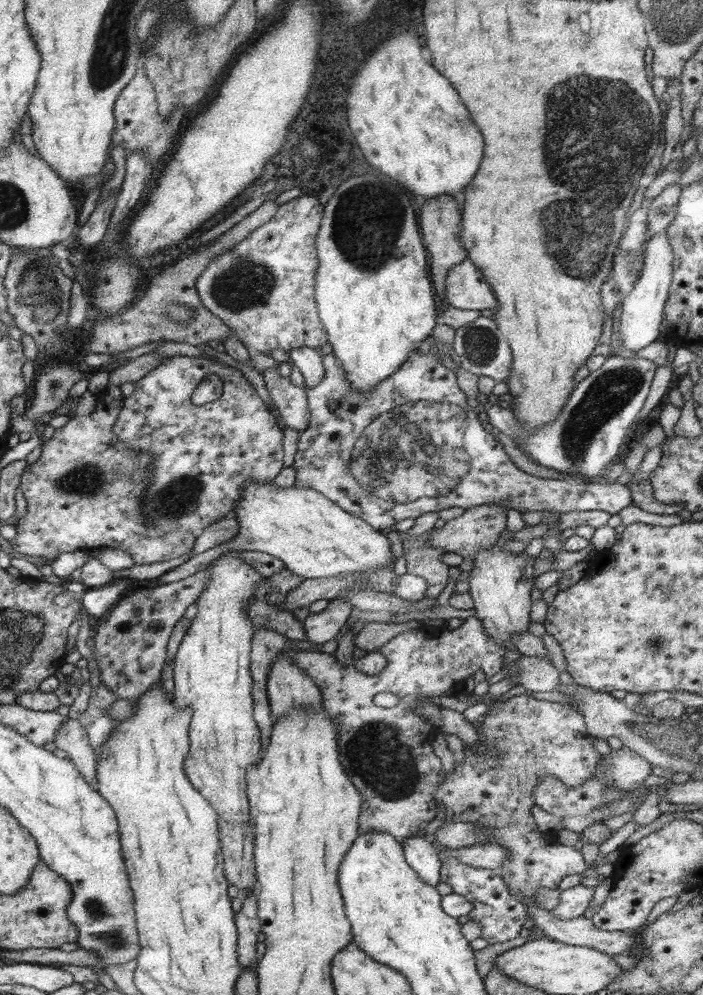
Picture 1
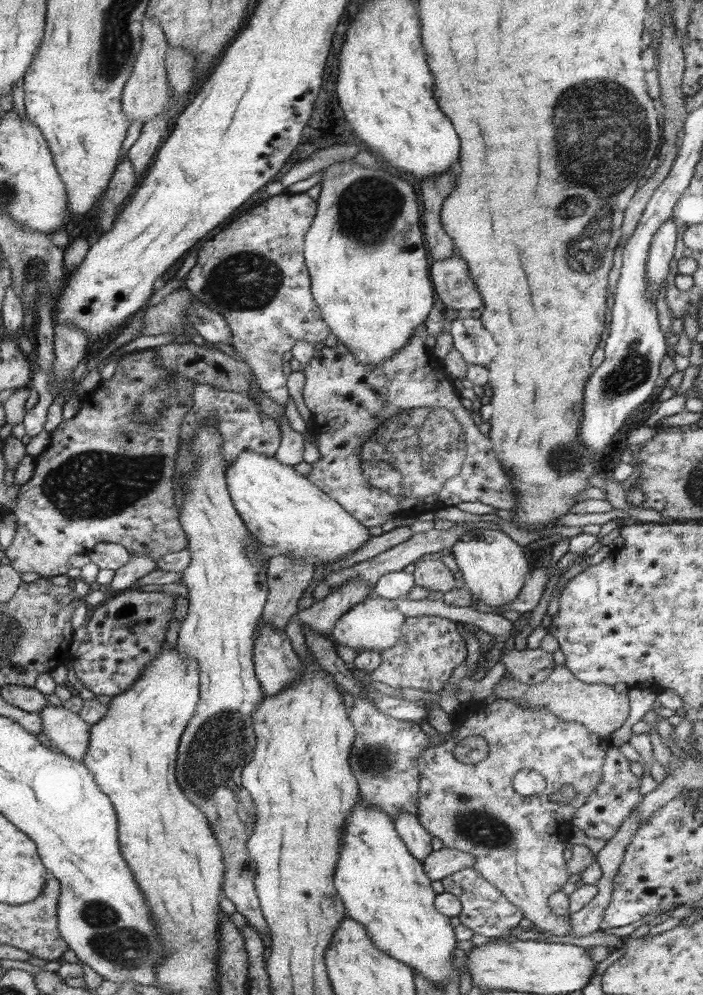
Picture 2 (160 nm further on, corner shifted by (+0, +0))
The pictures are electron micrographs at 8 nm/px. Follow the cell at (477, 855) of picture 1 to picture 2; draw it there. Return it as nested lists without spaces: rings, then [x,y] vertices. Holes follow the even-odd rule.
[[[444,847],[436,852],[430,852],[421,862],[426,874],[429,874],[432,880],[442,881],[446,876],[458,870],[474,866],[476,859],[460,850]]]

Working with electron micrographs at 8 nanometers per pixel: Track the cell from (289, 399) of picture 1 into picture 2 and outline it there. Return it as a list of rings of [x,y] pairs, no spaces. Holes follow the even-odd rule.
[[[288,193],[269,196],[259,201],[243,216],[235,218],[222,232],[215,233],[201,244],[195,266],[190,269],[184,286],[196,299],[224,316],[232,331],[231,346],[238,358],[252,370],[256,384],[268,399],[286,408],[291,396],[282,365],[282,354],[292,350],[297,340],[315,345],[331,333],[320,306],[314,300],[311,280],[305,265],[305,234],[317,214],[317,200],[305,193]]]

